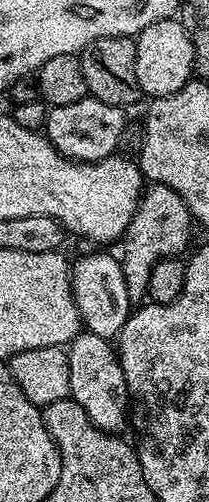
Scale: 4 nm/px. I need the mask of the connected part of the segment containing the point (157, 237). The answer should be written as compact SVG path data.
M156 182L143 189L138 200L138 210L130 218L126 233L120 242L120 261L131 303L141 303L147 297L148 280L164 259L176 258L187 253L190 226L192 227L192 219L188 204L170 186Z

